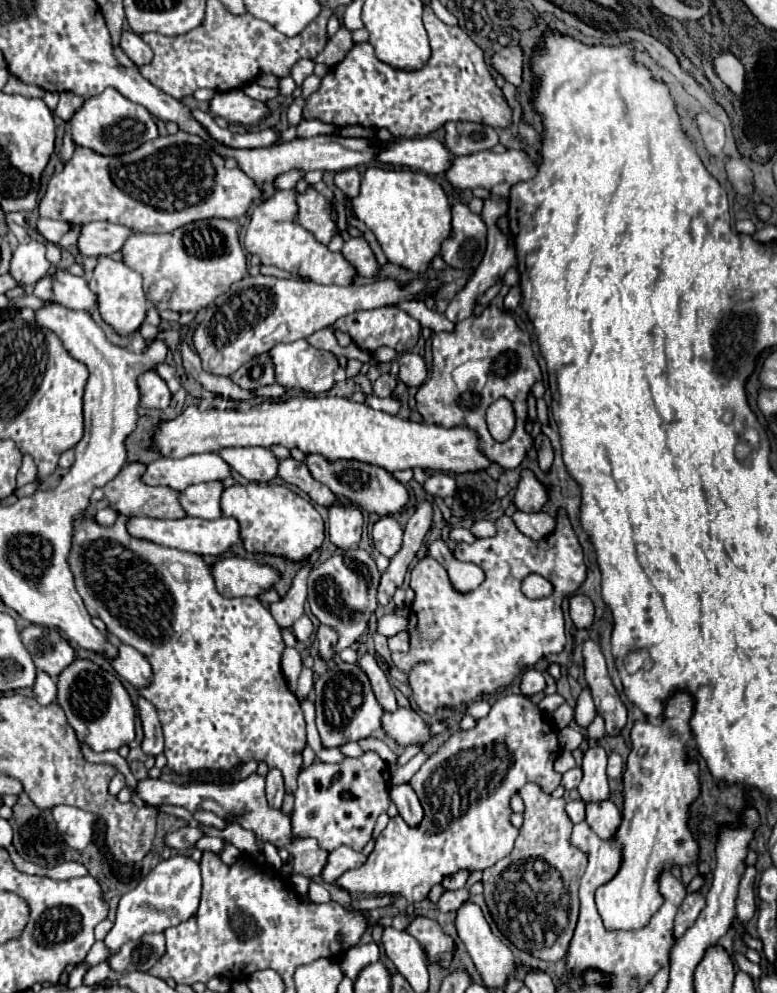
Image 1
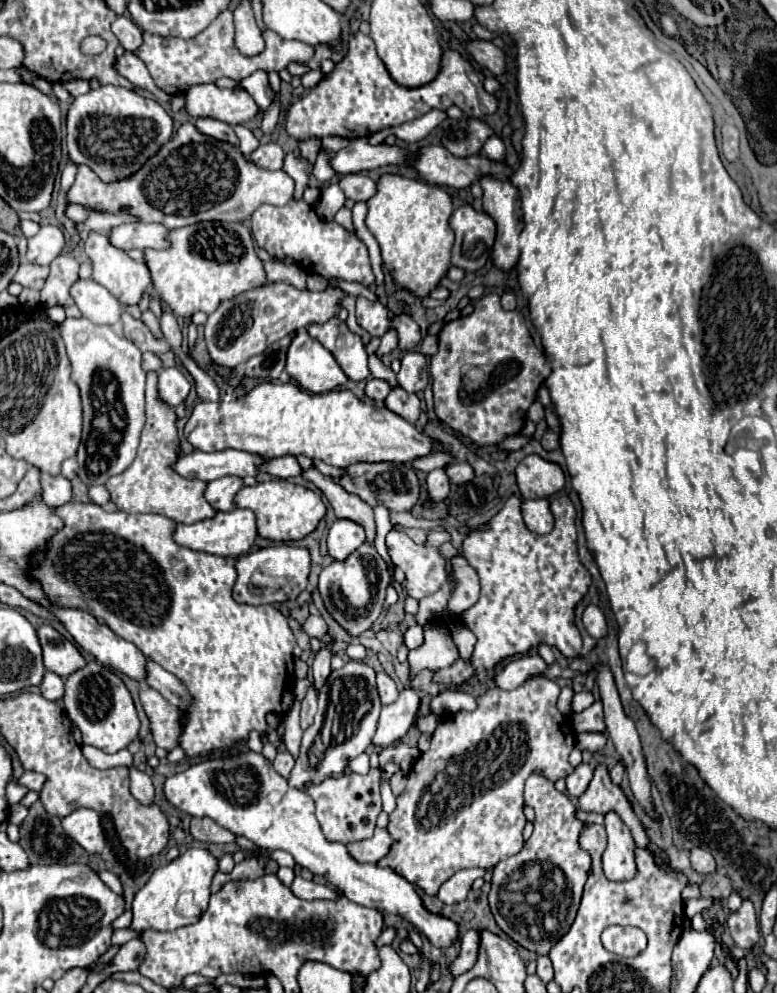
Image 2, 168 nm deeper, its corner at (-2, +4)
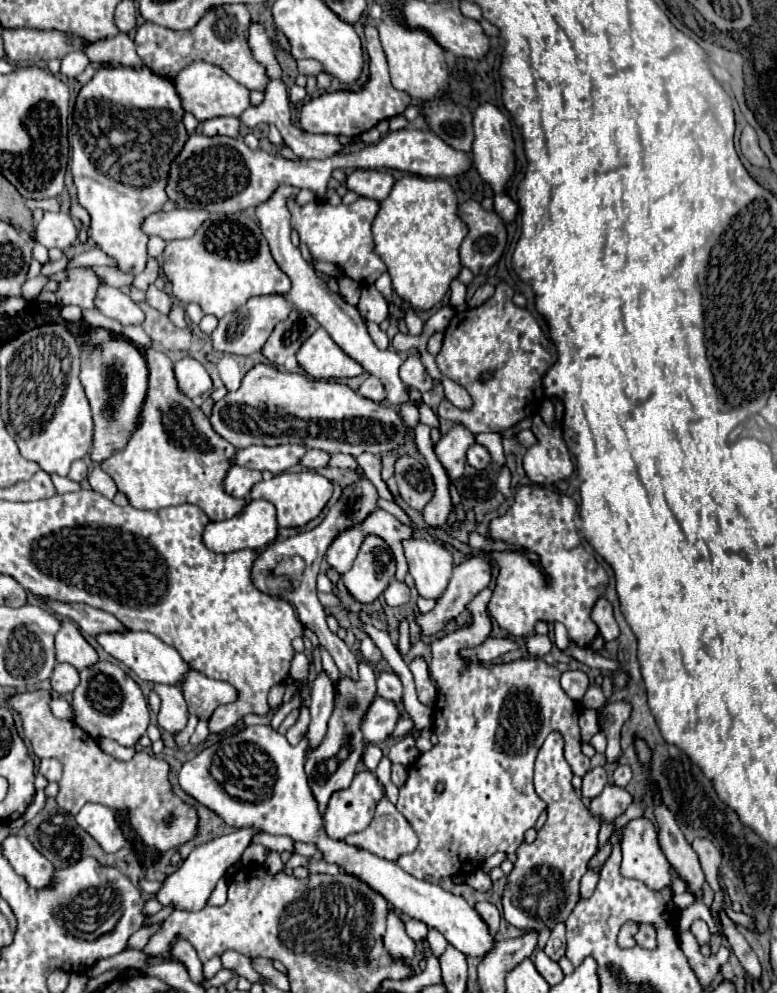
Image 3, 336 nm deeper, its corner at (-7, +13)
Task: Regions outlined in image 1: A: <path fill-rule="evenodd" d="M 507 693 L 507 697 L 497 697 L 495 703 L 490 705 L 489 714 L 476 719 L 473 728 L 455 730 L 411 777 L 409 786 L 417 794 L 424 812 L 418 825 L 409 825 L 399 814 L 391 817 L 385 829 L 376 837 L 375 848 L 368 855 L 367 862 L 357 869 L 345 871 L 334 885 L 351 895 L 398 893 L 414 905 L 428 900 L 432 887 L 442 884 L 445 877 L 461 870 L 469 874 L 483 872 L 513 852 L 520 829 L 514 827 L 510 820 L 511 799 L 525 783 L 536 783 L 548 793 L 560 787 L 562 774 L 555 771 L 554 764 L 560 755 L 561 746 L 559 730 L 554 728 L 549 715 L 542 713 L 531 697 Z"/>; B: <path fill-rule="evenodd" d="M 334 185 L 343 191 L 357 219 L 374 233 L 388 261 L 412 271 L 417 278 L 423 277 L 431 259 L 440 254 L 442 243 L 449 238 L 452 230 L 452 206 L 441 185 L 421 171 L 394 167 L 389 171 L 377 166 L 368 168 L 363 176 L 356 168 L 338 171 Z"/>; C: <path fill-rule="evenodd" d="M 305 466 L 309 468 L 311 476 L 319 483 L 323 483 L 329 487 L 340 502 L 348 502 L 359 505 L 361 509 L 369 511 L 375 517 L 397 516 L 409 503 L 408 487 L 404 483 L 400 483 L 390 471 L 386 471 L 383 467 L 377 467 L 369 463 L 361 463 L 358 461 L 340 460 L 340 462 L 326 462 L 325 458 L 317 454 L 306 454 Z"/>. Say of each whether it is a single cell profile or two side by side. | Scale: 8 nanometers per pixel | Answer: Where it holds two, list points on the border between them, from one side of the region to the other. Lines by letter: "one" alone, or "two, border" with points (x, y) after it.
A: one
B: two, border (362, 176), (359, 194), (348, 201)
C: one

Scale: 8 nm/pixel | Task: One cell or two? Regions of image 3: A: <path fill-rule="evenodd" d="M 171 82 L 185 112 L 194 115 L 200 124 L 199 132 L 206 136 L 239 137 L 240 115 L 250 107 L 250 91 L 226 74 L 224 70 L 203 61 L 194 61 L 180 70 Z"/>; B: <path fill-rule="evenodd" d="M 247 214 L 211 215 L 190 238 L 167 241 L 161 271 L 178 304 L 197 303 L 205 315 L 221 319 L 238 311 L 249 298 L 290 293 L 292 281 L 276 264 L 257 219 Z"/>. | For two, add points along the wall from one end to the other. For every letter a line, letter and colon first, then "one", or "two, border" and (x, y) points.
A: two, border (238, 117), (220, 115), (206, 119), (200, 124)
B: one

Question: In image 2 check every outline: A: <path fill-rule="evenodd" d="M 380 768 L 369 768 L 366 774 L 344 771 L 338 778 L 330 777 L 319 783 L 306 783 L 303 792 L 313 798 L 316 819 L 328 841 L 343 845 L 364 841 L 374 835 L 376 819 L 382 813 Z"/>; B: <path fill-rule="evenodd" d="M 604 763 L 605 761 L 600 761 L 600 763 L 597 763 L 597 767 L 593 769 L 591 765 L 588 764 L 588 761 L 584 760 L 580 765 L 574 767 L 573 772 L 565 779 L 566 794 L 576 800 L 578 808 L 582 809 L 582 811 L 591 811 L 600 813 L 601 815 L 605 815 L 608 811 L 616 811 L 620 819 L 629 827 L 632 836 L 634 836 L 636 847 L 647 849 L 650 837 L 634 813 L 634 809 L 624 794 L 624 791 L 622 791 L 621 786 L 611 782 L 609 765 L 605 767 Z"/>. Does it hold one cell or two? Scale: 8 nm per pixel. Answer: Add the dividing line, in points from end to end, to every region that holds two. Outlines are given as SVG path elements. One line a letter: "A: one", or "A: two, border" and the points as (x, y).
A: one
B: two, border (594, 769), (586, 789), (575, 799)

